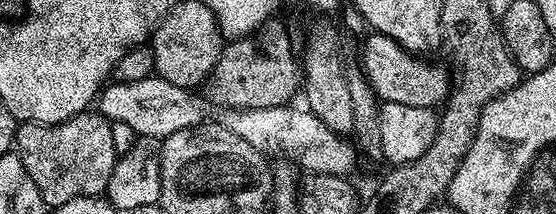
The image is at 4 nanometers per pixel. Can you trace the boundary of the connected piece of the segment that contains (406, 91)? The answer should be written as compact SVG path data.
M378 33L368 34L363 43L363 64L361 70L367 83L373 89L375 98L383 103L413 105L414 107L438 108L451 93L452 76L443 67L427 63L426 58L412 55L397 41Z

